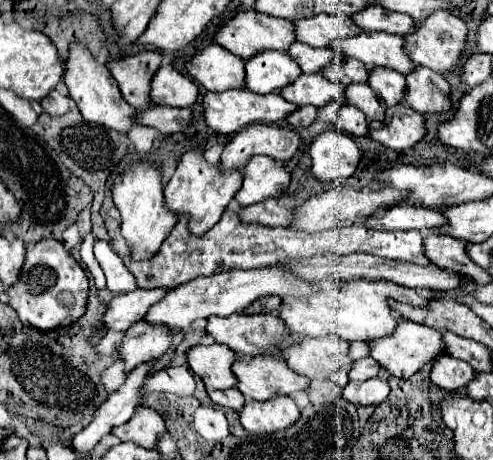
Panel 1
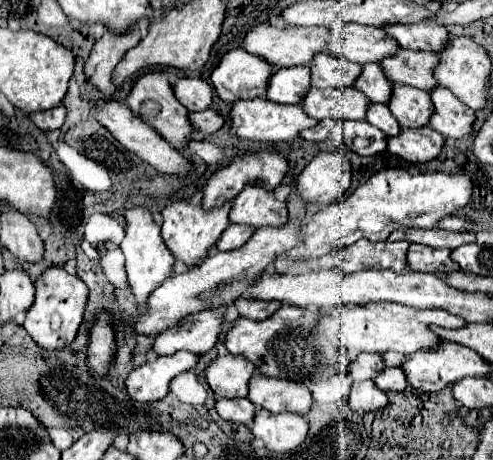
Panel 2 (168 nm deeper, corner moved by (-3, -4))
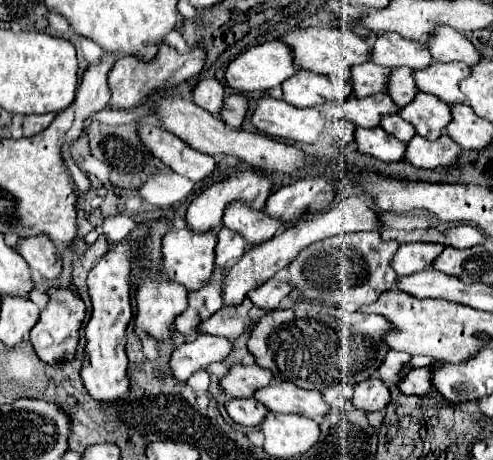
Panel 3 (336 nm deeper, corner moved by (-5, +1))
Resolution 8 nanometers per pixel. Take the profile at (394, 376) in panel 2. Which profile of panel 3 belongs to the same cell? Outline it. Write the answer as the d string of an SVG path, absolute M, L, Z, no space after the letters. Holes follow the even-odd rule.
M413 368L407 378L399 382L399 390L403 394L417 394L417 396L427 396L429 392L435 390L431 382L431 370L429 368Z

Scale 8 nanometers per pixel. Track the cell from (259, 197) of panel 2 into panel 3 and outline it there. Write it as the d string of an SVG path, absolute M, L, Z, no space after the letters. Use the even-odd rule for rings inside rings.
M233 202L225 210L223 224L229 230L243 236L247 240L247 244L251 244L251 246L263 244L263 242L271 240L275 234L285 230L285 226L281 226L279 220L265 216L263 210L253 212L253 208L249 208L247 204L241 204L241 202Z

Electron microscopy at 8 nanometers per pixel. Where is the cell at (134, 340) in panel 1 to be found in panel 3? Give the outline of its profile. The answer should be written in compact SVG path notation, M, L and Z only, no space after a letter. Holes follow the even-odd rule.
M247 298L243 300L241 308L221 308L209 320L205 320L205 324L201 324L201 332L235 340L243 332L249 330L251 326L249 310L251 308L253 308L253 302Z

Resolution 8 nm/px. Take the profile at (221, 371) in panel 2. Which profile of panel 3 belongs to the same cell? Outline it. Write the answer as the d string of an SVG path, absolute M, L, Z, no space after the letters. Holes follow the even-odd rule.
M233 366L227 376L221 378L223 390L231 398L249 398L259 388L269 386L273 380L273 372L263 370L261 366Z

